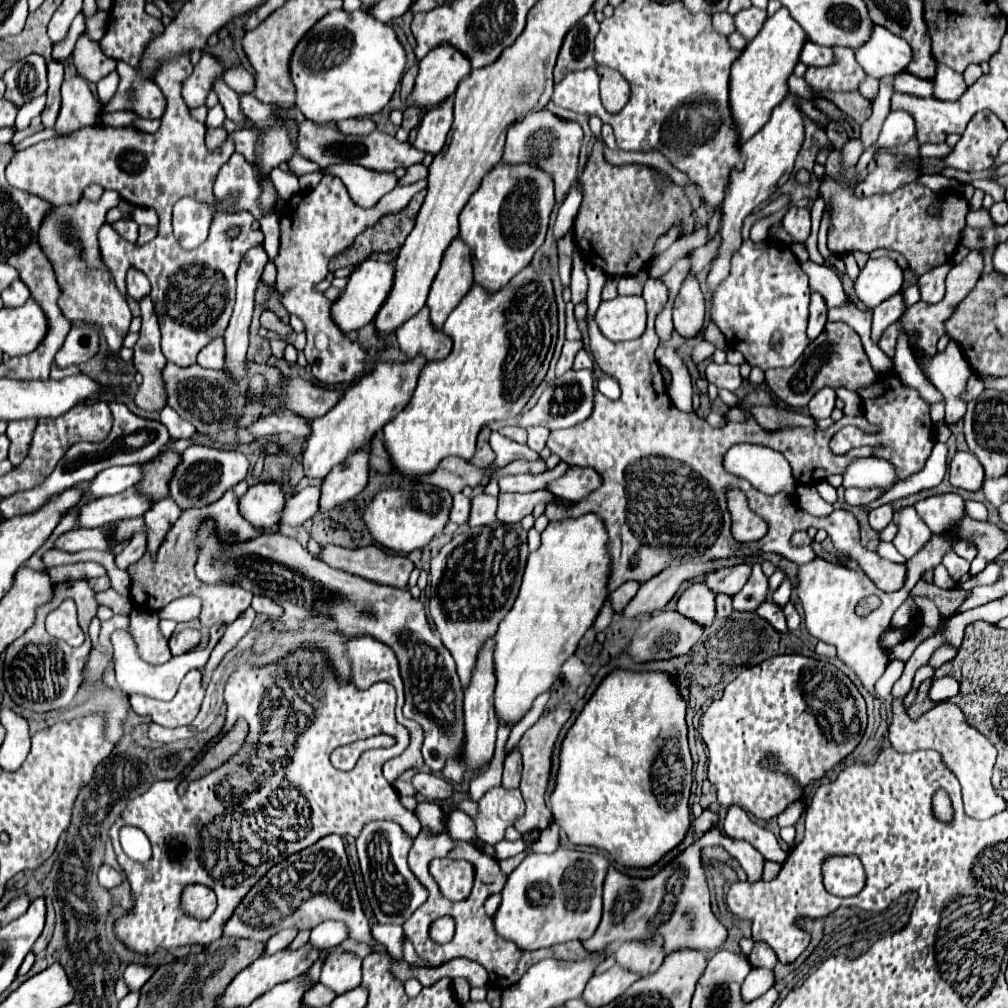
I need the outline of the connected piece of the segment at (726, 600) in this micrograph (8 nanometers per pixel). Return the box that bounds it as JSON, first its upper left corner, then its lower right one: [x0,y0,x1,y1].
[715,595,731,619]

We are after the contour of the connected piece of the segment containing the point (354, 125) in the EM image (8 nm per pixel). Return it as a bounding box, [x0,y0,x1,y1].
[337,117,375,135]

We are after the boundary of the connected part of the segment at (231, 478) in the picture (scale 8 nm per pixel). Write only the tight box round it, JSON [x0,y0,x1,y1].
[169,445,249,511]

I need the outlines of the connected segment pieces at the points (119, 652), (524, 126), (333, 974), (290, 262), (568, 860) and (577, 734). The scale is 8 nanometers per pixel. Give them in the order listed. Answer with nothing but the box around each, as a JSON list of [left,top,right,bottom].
[[111,625,226,699],[503,111,583,199],[321,951,363,995],[274,175,427,385],[493,847,607,951],[551,669,691,869]]

